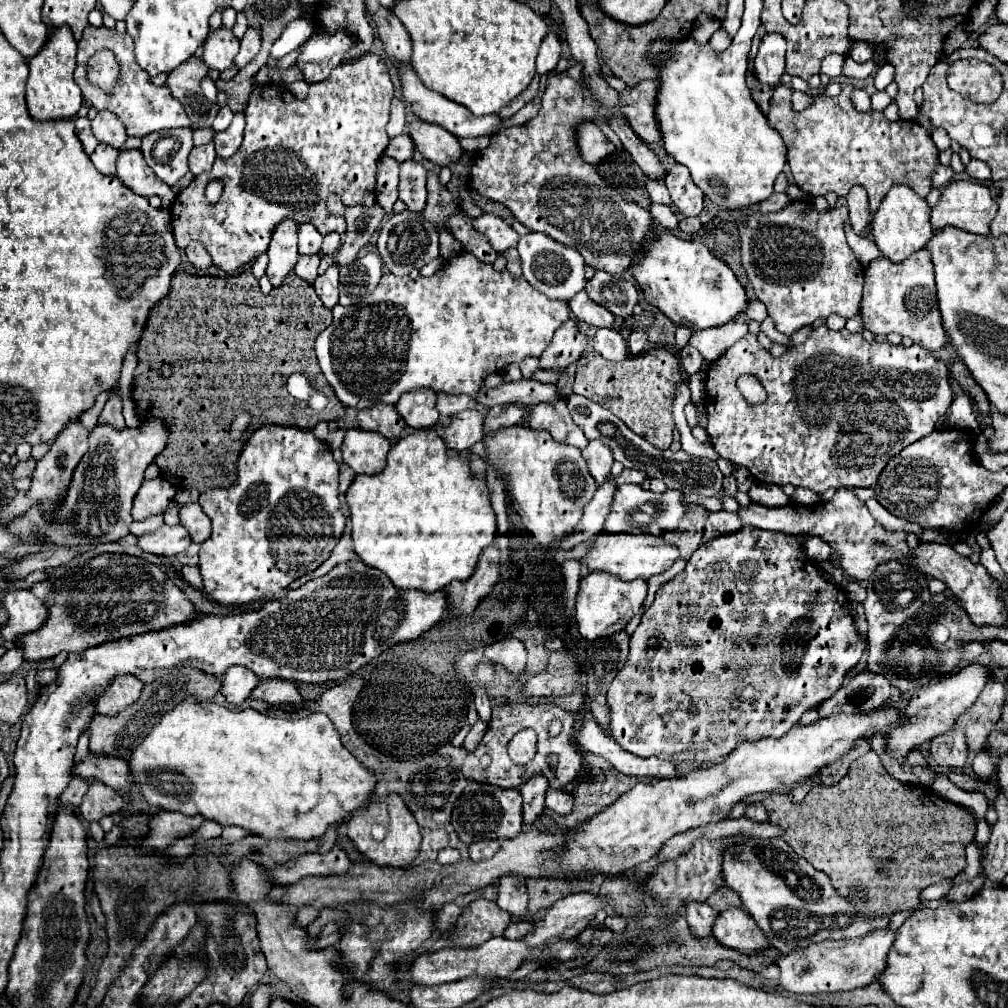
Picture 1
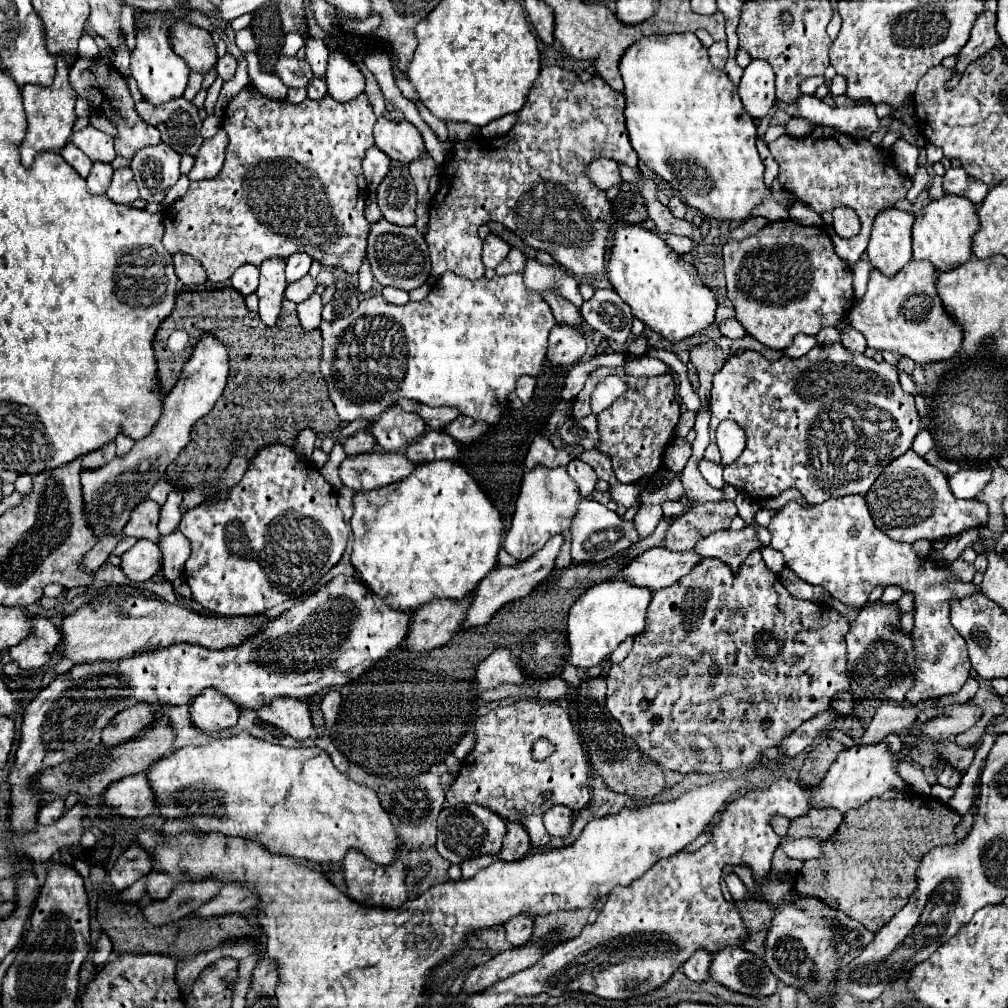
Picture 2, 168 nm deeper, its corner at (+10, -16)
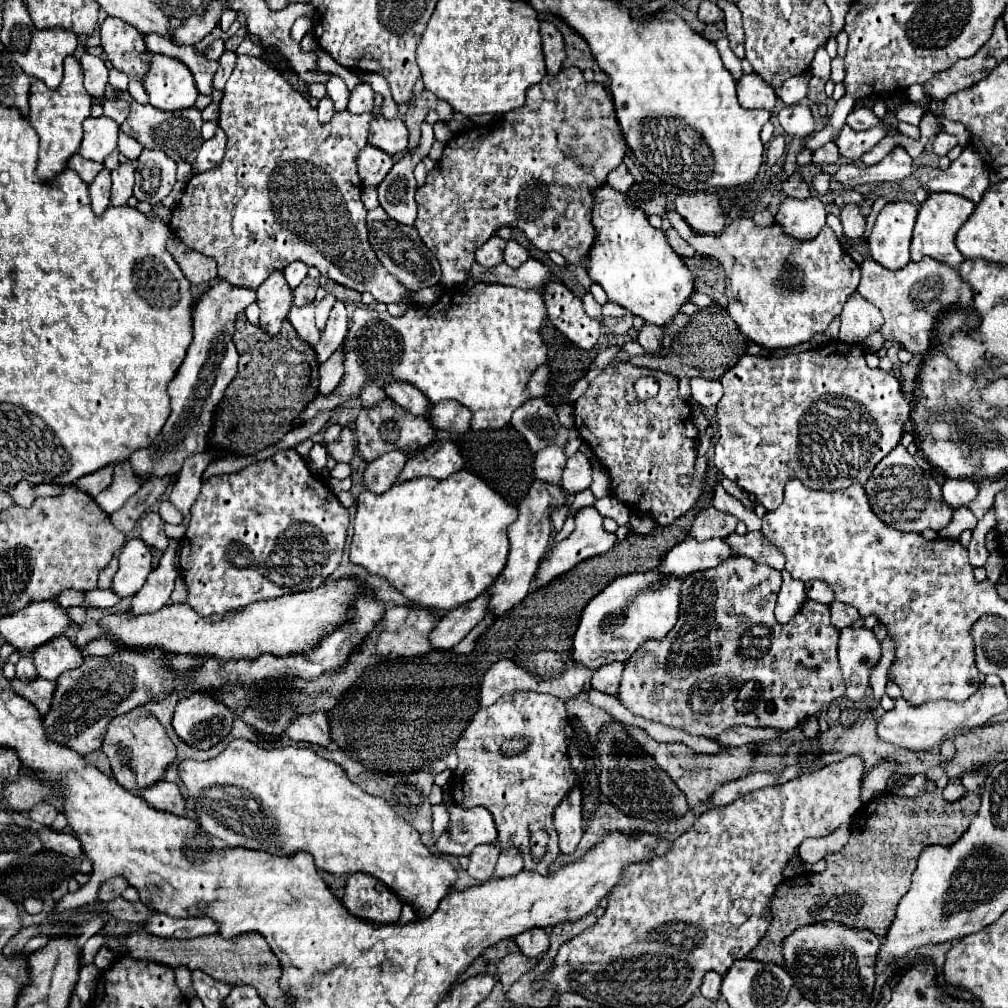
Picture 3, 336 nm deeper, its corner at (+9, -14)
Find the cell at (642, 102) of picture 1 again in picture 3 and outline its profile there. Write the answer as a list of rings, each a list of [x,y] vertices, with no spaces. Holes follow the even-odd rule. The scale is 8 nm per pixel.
[[[579,68],[545,74],[541,82],[527,90],[525,104],[505,114],[499,126],[471,128],[455,134],[435,170],[427,176],[425,186],[415,196],[419,206],[415,228],[441,264],[441,286],[455,288],[465,284],[475,263],[475,252],[501,226],[519,228],[541,252],[555,250],[565,256],[567,264],[579,264],[595,240],[591,224],[595,190],[605,186],[609,170],[623,162],[625,152],[627,142],[615,116],[611,90],[599,82],[583,80]]]

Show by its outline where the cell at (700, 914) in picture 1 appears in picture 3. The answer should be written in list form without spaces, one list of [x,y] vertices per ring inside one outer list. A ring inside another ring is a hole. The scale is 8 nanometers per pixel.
[[[709,970],[709,974],[705,974],[705,978],[703,978],[703,982],[701,982],[701,988],[699,988],[701,994],[703,994],[705,998],[709,998],[709,1000],[717,1000],[719,988],[721,988],[721,974]]]

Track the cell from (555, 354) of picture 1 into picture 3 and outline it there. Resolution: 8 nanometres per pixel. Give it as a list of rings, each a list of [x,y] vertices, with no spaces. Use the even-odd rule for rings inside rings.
[[[553,280],[543,290],[543,298],[549,312],[549,322],[559,330],[563,336],[567,336],[575,346],[583,350],[591,350],[599,336],[601,326],[595,318],[589,318],[581,306],[581,300],[571,294],[571,290]]]

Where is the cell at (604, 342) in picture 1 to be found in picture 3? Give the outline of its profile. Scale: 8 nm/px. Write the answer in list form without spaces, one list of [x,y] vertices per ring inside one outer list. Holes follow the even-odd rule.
[[[691,378],[691,390],[693,398],[703,404],[705,408],[711,404],[717,404],[721,398],[721,384],[717,380],[703,380],[703,378]]]

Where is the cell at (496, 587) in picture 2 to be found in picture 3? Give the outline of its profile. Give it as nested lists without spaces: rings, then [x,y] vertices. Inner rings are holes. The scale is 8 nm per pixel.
[[[485,590],[481,596],[471,600],[469,604],[461,604],[449,610],[441,622],[431,632],[431,644],[437,650],[449,650],[459,644],[487,614],[489,610],[489,592]]]

